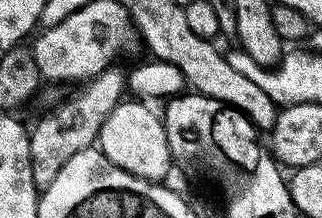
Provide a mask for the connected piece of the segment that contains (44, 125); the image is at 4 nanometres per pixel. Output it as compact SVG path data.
M106 68L93 75L84 83L78 94L70 96L66 102L49 110L29 130L29 147L31 148L31 172L38 188L44 188L55 180L59 168L75 156L75 152L90 149L98 141L101 124L109 113L123 101L126 93L126 71L118 68Z

